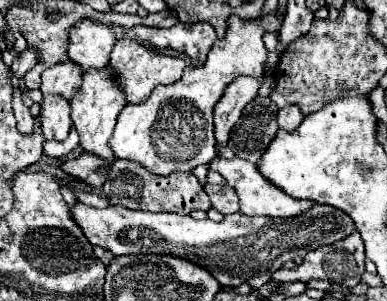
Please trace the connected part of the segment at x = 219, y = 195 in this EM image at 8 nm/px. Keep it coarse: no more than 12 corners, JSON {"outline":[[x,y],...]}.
{"outline":[[207,183],[211,206],[223,215],[239,211],[233,188]]}

